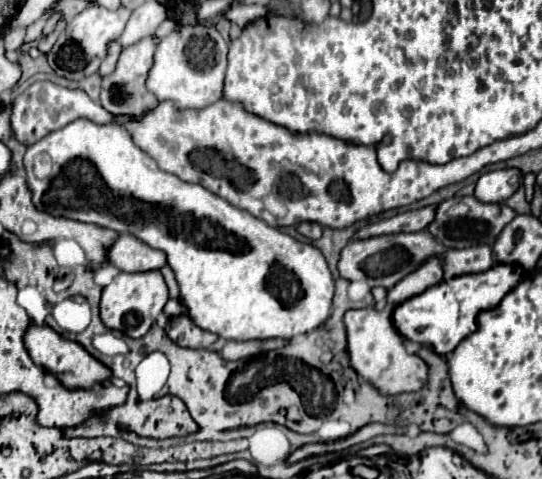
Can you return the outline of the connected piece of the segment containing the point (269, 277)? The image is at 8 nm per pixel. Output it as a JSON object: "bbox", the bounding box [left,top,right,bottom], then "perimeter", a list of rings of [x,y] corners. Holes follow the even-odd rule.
{"bbox":[23,118,335,342],"perimeter":[[[79,118],[29,146],[23,164],[35,208],[53,216],[93,222],[119,234],[133,234],[151,248],[163,250],[181,288],[181,300],[199,328],[235,342],[269,338],[291,340],[297,334],[317,330],[331,318],[335,280],[323,254],[315,246],[267,226],[263,220],[215,196],[201,184],[189,184],[159,170],[157,162],[133,144],[125,128],[117,124],[101,126]],[[41,152],[49,154],[53,160],[53,170],[45,180],[33,174],[33,158]]]}

